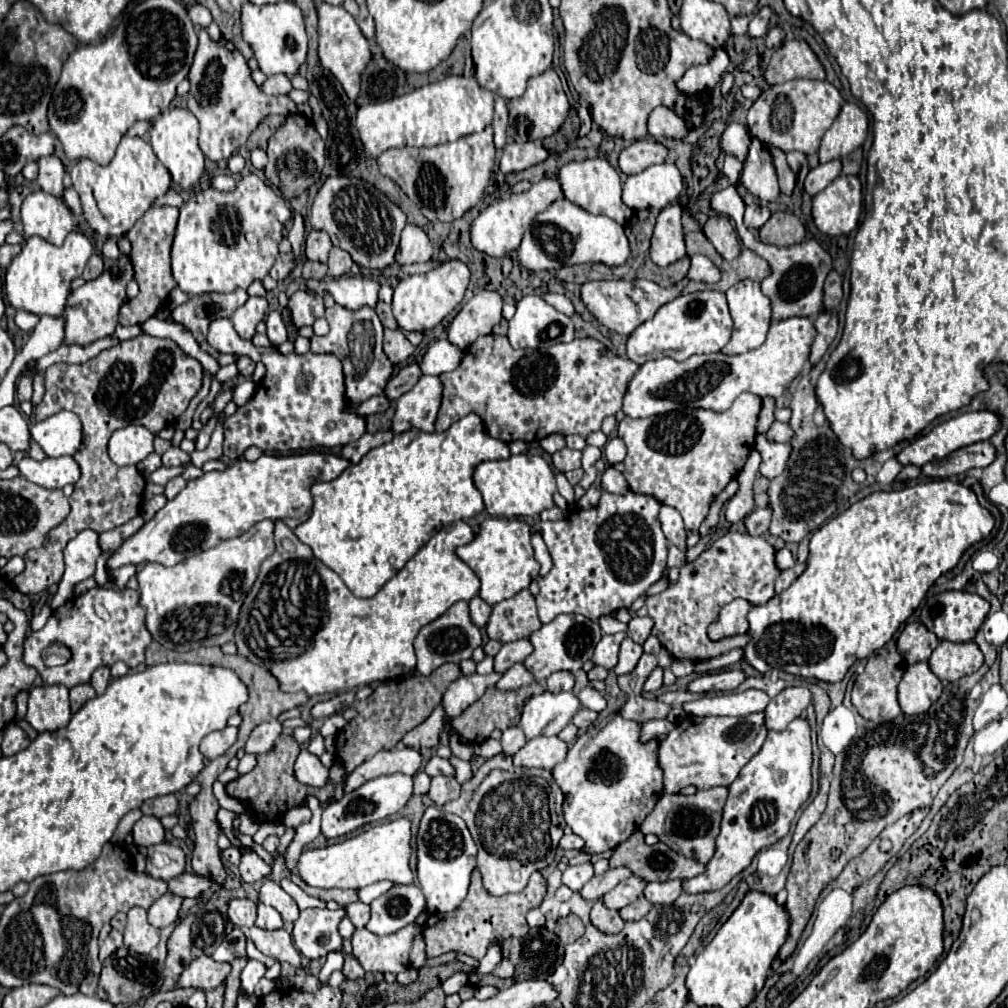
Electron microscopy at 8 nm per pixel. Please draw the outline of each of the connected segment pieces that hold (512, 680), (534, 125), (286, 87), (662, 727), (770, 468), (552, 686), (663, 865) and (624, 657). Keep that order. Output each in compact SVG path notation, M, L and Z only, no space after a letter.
M514 664L496 684L500 690L516 690L520 686L528 686L534 682L534 674L524 664Z
M550 68L528 80L524 96L512 100L514 110L530 122L530 140L542 140L552 136L568 116L570 104L562 90L558 74Z
M286 74L270 76L270 78L264 82L262 90L264 90L266 94L288 94L288 92L292 90L292 82L290 82L290 78L288 78Z
M666 718L664 720L650 720L642 725L640 739L648 740L648 738L654 738L658 734L668 734L672 728L674 728L674 724L668 722Z
M758 434L756 436L756 450L762 456L760 474L766 476L768 480L772 480L784 472L788 456L792 452L792 446L788 442L770 442L766 438L766 434Z
M560 670L560 672L554 672L554 674L548 678L548 690L550 690L550 692L572 690L572 686L574 686L574 674L572 674L572 672Z
M636 830L636 832L630 836L630 840L624 840L624 842L616 848L614 856L610 858L610 868L616 868L616 866L626 866L626 868L632 870L632 874L642 876L642 878L648 880L648 882L654 882L654 880L664 882L664 880L670 880L670 878L688 880L688 878L694 878L694 876L698 876L698 874L702 874L702 872L706 870L706 864L702 864L702 862L698 862L698 860L694 860L694 858L686 858L686 856L674 852L674 850L672 850L670 846L666 846L664 842L658 842L658 844L654 844L654 846L648 846L648 844L644 842L644 834L642 834L640 830Z
M624 638L624 642L620 644L620 660L614 666L614 672L618 676L630 674L636 668L640 656L642 656L642 646L636 644L632 638Z

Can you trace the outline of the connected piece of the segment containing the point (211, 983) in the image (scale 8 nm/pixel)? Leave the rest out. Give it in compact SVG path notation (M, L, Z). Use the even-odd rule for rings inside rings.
M200 956L192 960L192 964L180 974L180 988L200 988L200 990L216 990L230 974L230 964L214 962L210 956Z

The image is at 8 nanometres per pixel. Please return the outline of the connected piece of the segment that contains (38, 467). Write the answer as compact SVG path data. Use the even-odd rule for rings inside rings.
M26 454L16 466L26 480L50 490L64 488L66 484L74 484L80 478L80 468L72 456L34 460Z

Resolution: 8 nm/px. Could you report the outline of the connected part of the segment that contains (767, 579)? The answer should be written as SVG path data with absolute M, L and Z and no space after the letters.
M728 532L716 538L694 562L684 564L680 568L678 582L656 596L646 598L644 606L636 614L650 616L654 620L652 634L676 660L710 660L728 650L746 646L752 640L752 636L746 634L724 636L720 640L712 640L708 636L708 626L718 620L722 606L736 598L744 598L750 604L768 602L774 596L774 580L778 574L780 570L776 566L776 550L772 544L760 536Z

